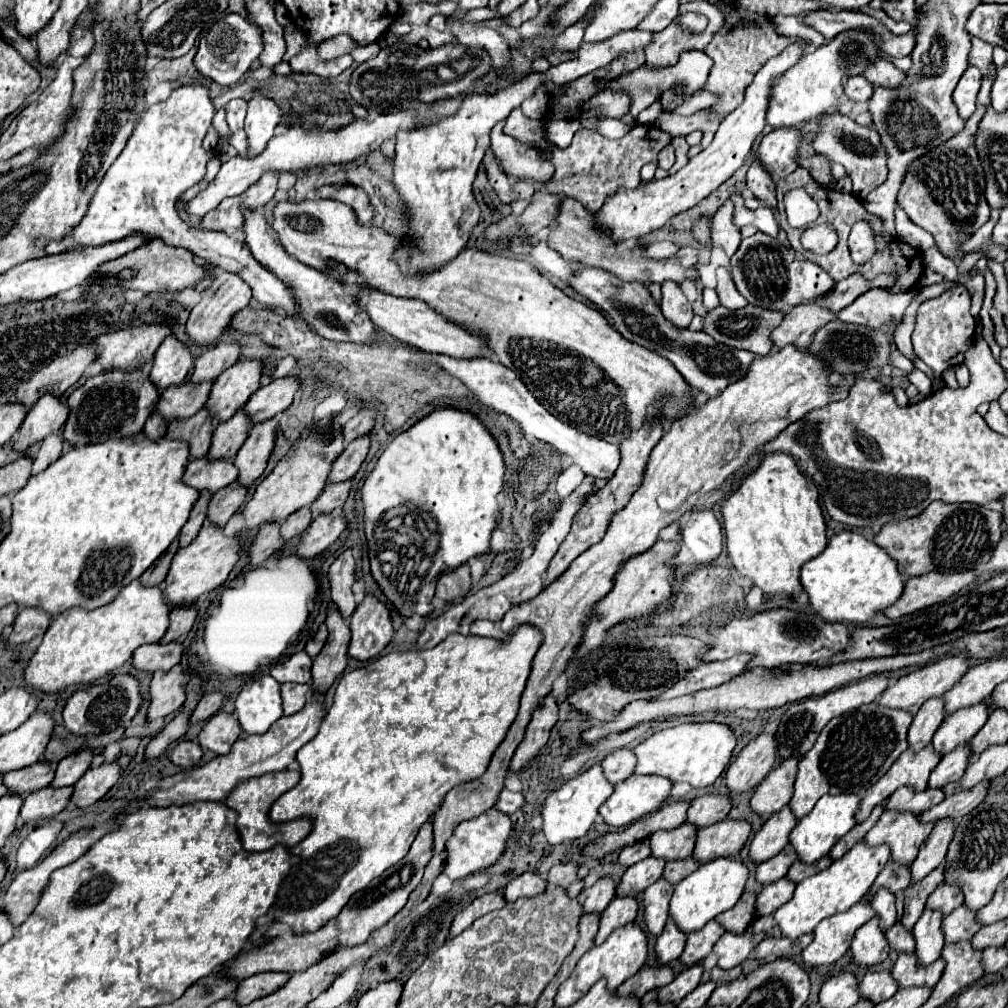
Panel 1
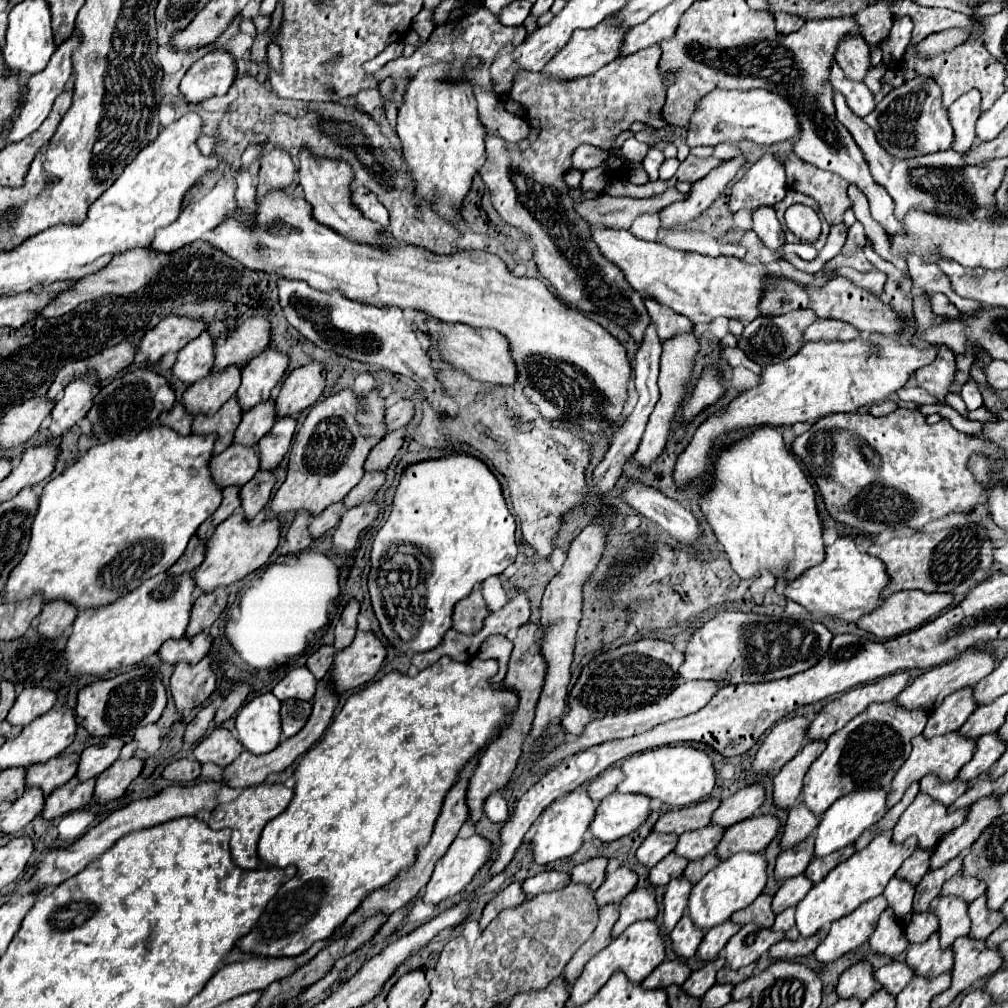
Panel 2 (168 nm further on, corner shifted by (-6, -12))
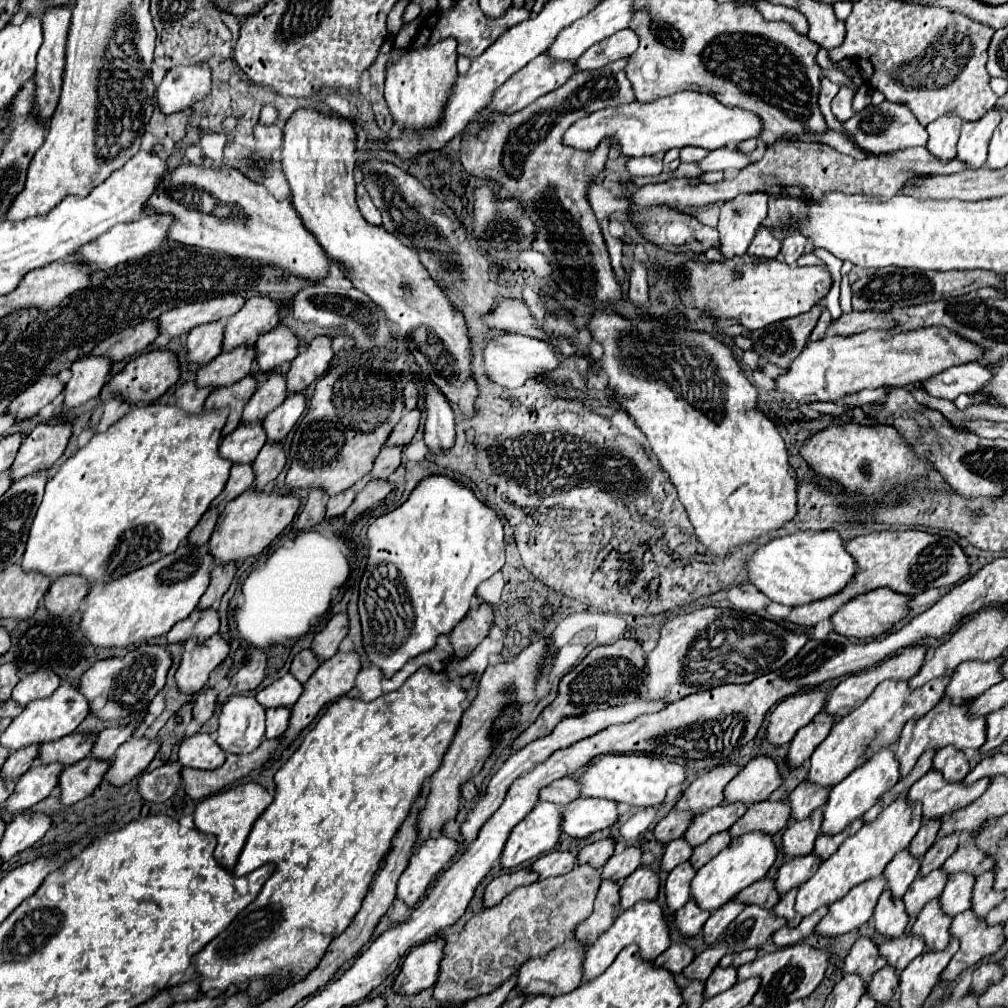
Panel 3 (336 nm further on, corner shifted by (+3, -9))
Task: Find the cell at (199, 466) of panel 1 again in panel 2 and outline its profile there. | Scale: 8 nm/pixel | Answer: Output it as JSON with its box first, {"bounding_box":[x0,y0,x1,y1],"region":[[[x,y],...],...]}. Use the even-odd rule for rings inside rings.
{"bounding_box":[210,445,258,487],"region":[[[230,445],[220,455],[212,457],[210,461],[210,475],[212,481],[220,487],[242,487],[246,485],[258,471],[258,451],[256,447],[248,449],[242,445]]]}

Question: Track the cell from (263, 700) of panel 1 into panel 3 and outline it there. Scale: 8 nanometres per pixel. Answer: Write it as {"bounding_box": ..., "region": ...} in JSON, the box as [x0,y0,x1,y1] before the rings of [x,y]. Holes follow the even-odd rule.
{"bounding_box":[217,696,265,754],"region":[[[231,696],[219,714],[219,728],[217,728],[217,744],[225,752],[233,754],[247,754],[253,752],[265,738],[265,708],[257,704],[255,696]]]}

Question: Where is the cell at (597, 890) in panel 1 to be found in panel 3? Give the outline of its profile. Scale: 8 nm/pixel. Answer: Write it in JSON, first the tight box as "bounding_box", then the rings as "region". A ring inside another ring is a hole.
{"bounding_box":[601,846,641,880],"region":[[[627,846],[621,854],[613,854],[609,858],[601,872],[605,880],[625,880],[633,870],[637,870],[639,864],[641,864],[641,848]]]}

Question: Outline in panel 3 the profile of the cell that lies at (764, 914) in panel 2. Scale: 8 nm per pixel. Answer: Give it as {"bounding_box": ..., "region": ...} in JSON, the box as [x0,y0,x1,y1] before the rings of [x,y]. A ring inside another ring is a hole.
{"bounding_box":[735,878,779,908],"region":[[[763,878],[763,880],[751,884],[749,888],[743,888],[743,892],[739,892],[735,896],[735,900],[743,902],[743,904],[757,904],[757,906],[773,908],[779,902],[779,892],[775,890],[775,880]]]}

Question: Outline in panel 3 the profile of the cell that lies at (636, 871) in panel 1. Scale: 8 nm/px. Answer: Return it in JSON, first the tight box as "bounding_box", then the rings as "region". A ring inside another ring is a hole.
{"bounding_box":[661,838,693,870],"region":[[[685,838],[671,840],[665,846],[665,854],[663,854],[663,860],[661,860],[661,870],[673,870],[677,864],[687,862],[691,858],[691,852],[693,852],[693,848],[689,846],[689,842]]]}

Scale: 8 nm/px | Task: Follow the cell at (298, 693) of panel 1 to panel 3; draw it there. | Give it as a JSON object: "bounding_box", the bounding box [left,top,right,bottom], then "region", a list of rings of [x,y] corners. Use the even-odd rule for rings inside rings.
{"bounding_box":[265,708,289,738],"region":[[[271,708],[265,712],[267,720],[267,730],[265,730],[265,738],[279,738],[285,730],[287,730],[287,724],[289,724],[289,708]]]}

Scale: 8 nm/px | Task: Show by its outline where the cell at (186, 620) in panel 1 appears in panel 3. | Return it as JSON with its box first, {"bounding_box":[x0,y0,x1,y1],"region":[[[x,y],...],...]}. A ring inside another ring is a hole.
{"bounding_box":[199,562,237,610],"region":[[[227,562],[227,564],[217,564],[211,572],[211,584],[207,588],[207,592],[203,594],[203,600],[199,602],[199,610],[201,608],[211,608],[217,606],[217,602],[221,600],[221,596],[229,590],[231,580],[235,576],[237,570],[237,562]]]}

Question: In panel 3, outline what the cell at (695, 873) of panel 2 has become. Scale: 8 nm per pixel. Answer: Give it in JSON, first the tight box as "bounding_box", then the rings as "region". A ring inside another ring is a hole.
{"bounding_box":[691,830,731,870],"region":[[[723,830],[723,832],[717,832],[715,836],[711,836],[705,844],[697,846],[693,850],[693,856],[691,856],[691,864],[699,870],[701,866],[705,866],[711,858],[715,858],[727,844],[731,842],[731,836],[729,836],[729,830]]]}

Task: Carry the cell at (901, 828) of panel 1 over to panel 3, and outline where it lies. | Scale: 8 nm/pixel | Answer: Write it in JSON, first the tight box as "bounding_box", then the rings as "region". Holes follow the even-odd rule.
{"bounding_box":[909,770,991,820],"region":[[[929,770],[909,788],[909,800],[923,804],[925,820],[943,818],[959,808],[965,808],[971,800],[977,800],[989,784],[991,778],[977,780],[971,786],[965,786],[963,782],[947,782],[941,772]]]}

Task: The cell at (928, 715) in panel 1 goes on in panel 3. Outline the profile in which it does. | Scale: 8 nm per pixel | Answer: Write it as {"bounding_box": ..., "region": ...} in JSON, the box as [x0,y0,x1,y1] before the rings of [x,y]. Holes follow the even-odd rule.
{"bounding_box":[945,656,1005,704],"region":[[[1005,656],[989,660],[989,662],[971,660],[971,662],[959,664],[953,672],[953,678],[951,678],[945,694],[951,696],[951,700],[957,704],[971,702],[973,698],[981,696],[981,692],[985,692],[987,688],[991,688],[1003,680],[1003,674],[1001,674],[1003,660],[1005,660]]]}

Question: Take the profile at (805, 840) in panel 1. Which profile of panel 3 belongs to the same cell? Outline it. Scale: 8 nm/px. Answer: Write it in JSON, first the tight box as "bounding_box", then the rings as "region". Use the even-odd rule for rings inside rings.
{"bounding_box":[821,746,899,834],"region":[[[883,746],[879,748],[879,752],[875,752],[865,764],[861,764],[859,768],[855,768],[855,772],[851,772],[845,780],[841,780],[839,784],[835,784],[829,792],[829,800],[823,806],[823,826],[821,832],[823,834],[837,834],[841,832],[847,824],[851,824],[855,818],[861,818],[873,804],[875,800],[887,792],[889,788],[893,788],[899,780],[899,762],[895,760],[895,746]]]}

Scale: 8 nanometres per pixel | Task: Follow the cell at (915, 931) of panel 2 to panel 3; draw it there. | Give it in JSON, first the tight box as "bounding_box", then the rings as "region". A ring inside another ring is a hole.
{"bounding_box":[903,868,949,916],"region":[[[941,868],[929,872],[927,876],[917,878],[915,884],[911,884],[911,888],[907,890],[907,896],[903,896],[905,906],[907,906],[907,914],[915,916],[929,900],[937,898],[943,892],[947,880],[949,880],[949,876]]]}

